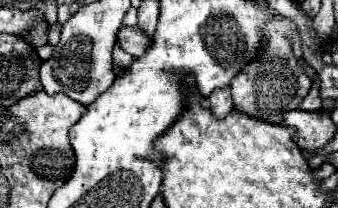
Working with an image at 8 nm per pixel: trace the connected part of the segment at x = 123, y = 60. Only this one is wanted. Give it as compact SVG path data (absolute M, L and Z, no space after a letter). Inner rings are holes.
M118 42L113 47L113 68L128 67L132 62L132 56L125 52Z

